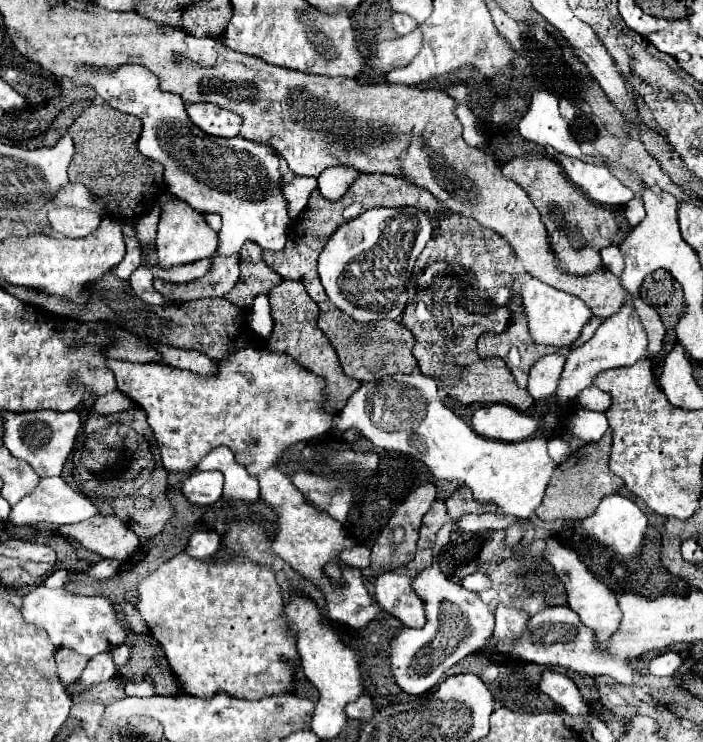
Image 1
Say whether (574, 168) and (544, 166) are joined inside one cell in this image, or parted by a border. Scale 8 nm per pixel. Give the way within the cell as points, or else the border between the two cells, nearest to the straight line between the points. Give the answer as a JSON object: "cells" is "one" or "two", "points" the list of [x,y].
{"cells":"two","points":[[547,154],[561,165],[567,178],[591,200],[611,208]]}

